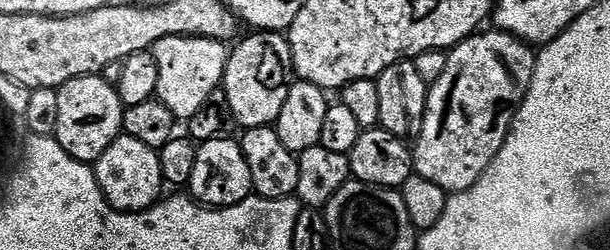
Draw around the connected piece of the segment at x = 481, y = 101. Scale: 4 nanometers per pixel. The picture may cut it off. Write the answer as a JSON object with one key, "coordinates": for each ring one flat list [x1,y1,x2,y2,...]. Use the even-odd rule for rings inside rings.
{"coordinates":[[490,28,487,34,482,33,471,34,447,53,444,76,429,87,422,131,412,146,414,174,424,180,432,180,432,184,440,184,440,188,444,188,450,196,472,188,472,184,484,176,492,160,496,160,534,75,536,54,527,43,497,28]]}

